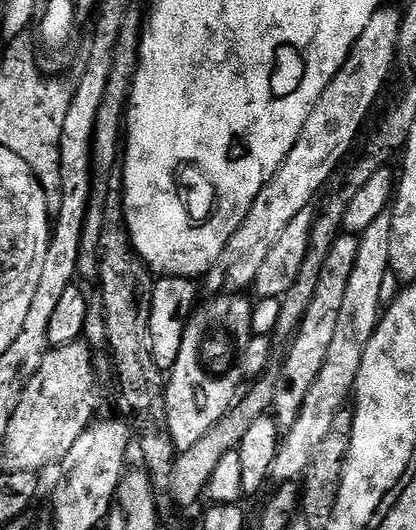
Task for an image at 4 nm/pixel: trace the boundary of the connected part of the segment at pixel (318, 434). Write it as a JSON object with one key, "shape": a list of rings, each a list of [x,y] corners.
{"shape":[[[383,216],[374,220],[370,228],[359,235],[360,247],[358,258],[354,260],[354,272],[350,272],[350,280],[346,284],[346,296],[342,296],[342,312],[338,312],[338,328],[334,328],[334,340],[330,340],[330,352],[326,352],[326,360],[318,378],[308,392],[294,424],[287,427],[278,452],[274,456],[274,464],[270,475],[273,483],[291,482],[299,479],[310,464],[310,456],[314,448],[326,440],[326,432],[330,432],[330,424],[339,410],[345,409],[347,400],[353,393],[358,376],[358,368],[362,364],[362,356],[366,352],[366,344],[370,344],[376,324],[382,317],[380,293],[384,290],[384,277],[389,277],[388,261],[390,260],[390,228],[392,219]]]}

